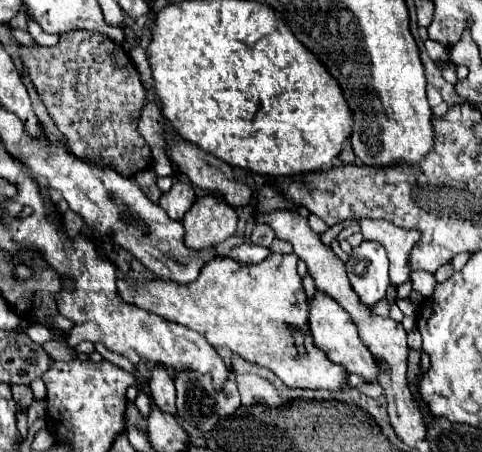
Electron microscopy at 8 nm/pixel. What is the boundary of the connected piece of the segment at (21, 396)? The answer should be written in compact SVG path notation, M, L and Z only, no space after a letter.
M12 385L11 391L16 403L23 408L29 407L34 400L30 386Z

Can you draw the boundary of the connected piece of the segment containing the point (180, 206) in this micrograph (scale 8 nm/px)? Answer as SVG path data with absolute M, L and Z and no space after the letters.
M178 181L172 185L170 191L162 193L158 205L166 211L166 215L170 219L180 221L186 215L186 211L194 205L194 201L196 201L196 193L194 193L192 185Z

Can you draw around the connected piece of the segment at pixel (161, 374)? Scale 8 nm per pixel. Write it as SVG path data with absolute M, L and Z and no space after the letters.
M152 365L150 369L150 393L156 401L156 405L166 413L176 413L176 391L172 377L164 365Z

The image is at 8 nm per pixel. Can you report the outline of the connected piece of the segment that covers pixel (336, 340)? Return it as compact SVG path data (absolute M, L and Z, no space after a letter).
M316 291L314 299L308 301L308 303L310 303L310 307L308 307L308 313L310 313L308 319L310 319L310 331L312 331L312 337L314 337L314 345L320 347L330 361L342 365L346 369L346 373L362 375L366 383L378 381L378 375L380 375L378 361L370 353L370 349L362 343L362 339L358 335L358 327L352 321L352 317L336 301L332 301L322 291Z

